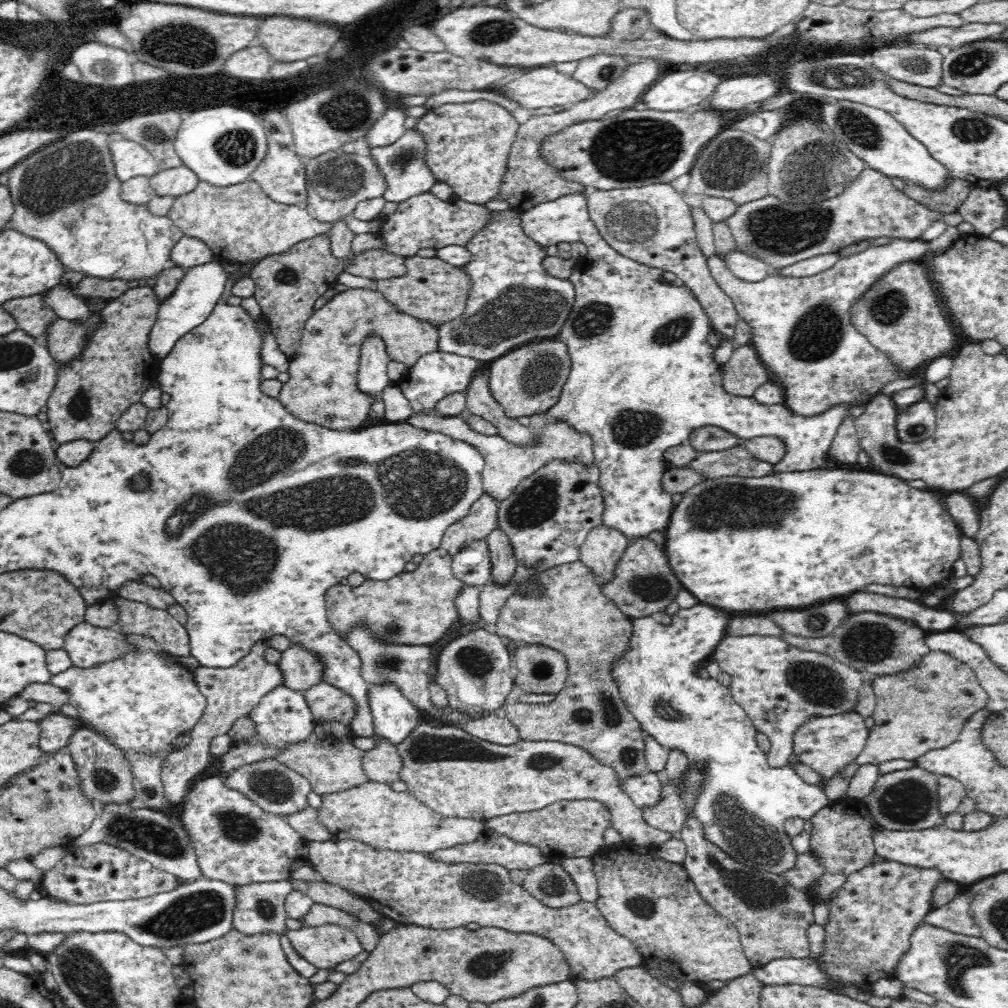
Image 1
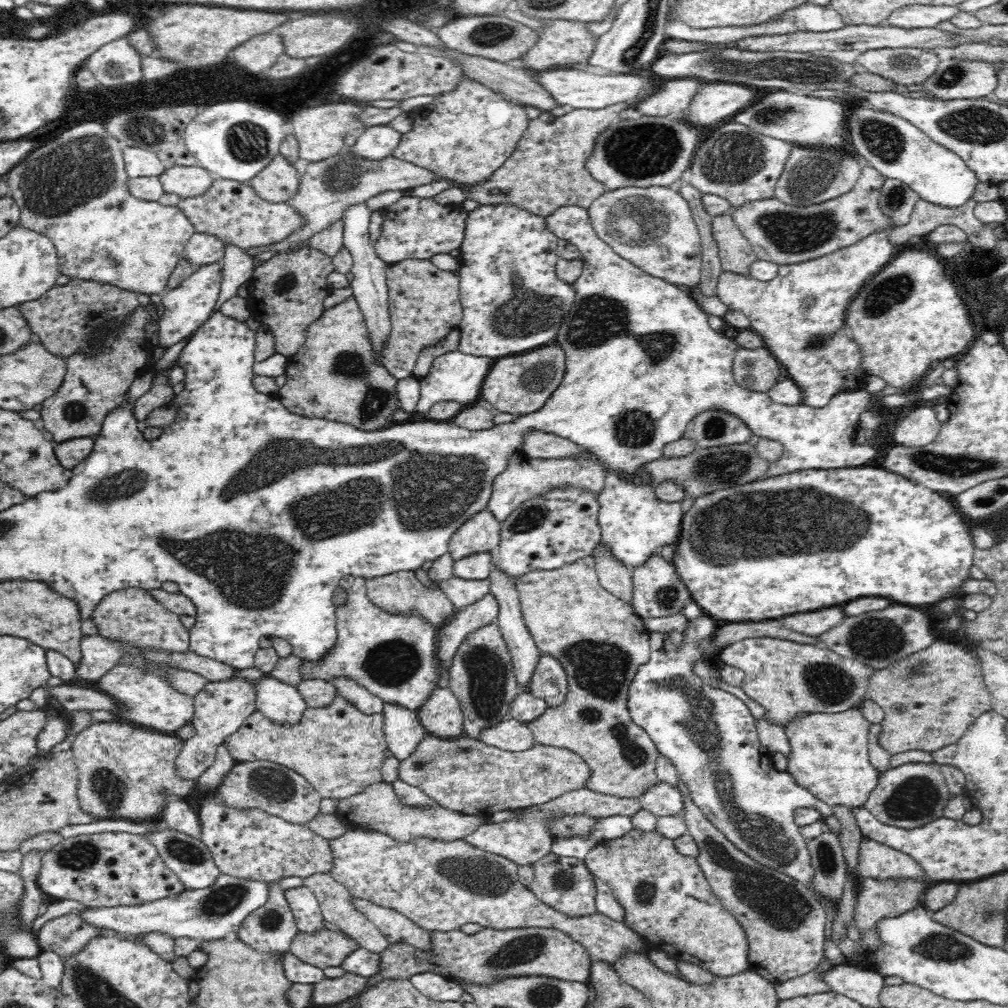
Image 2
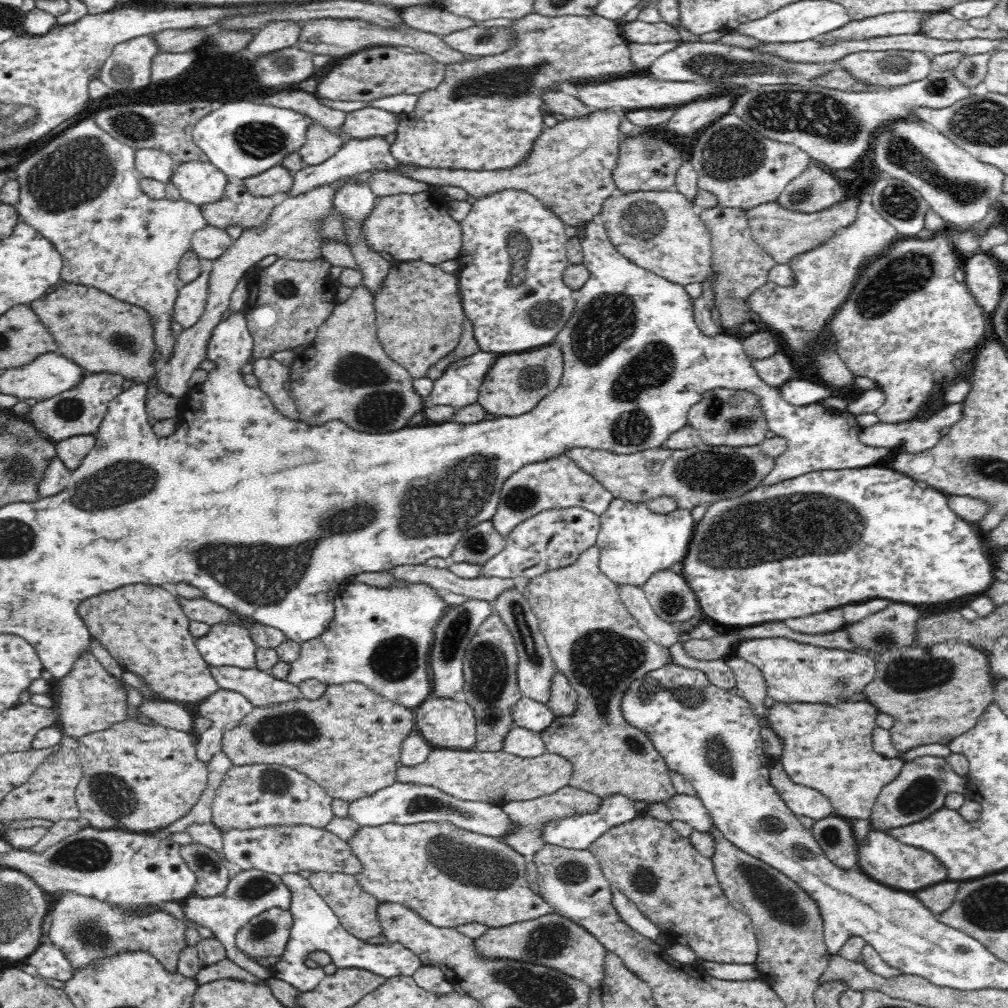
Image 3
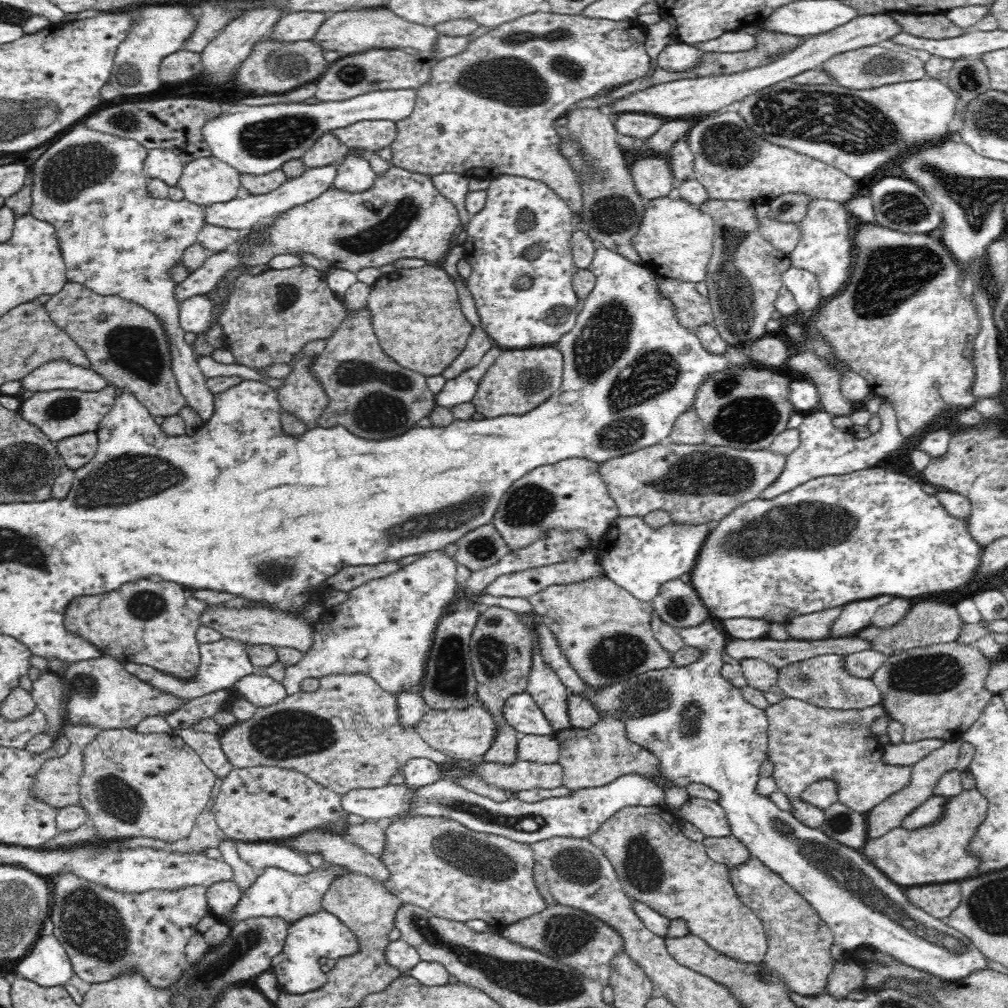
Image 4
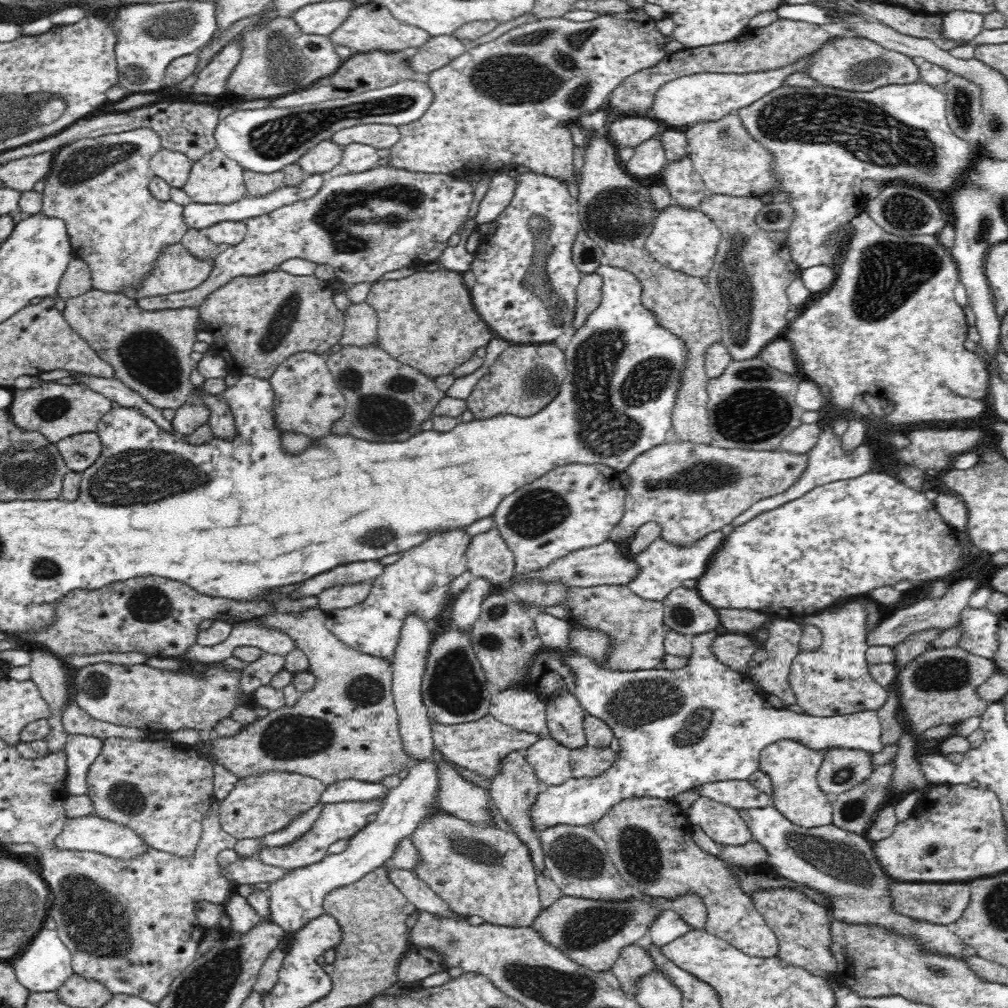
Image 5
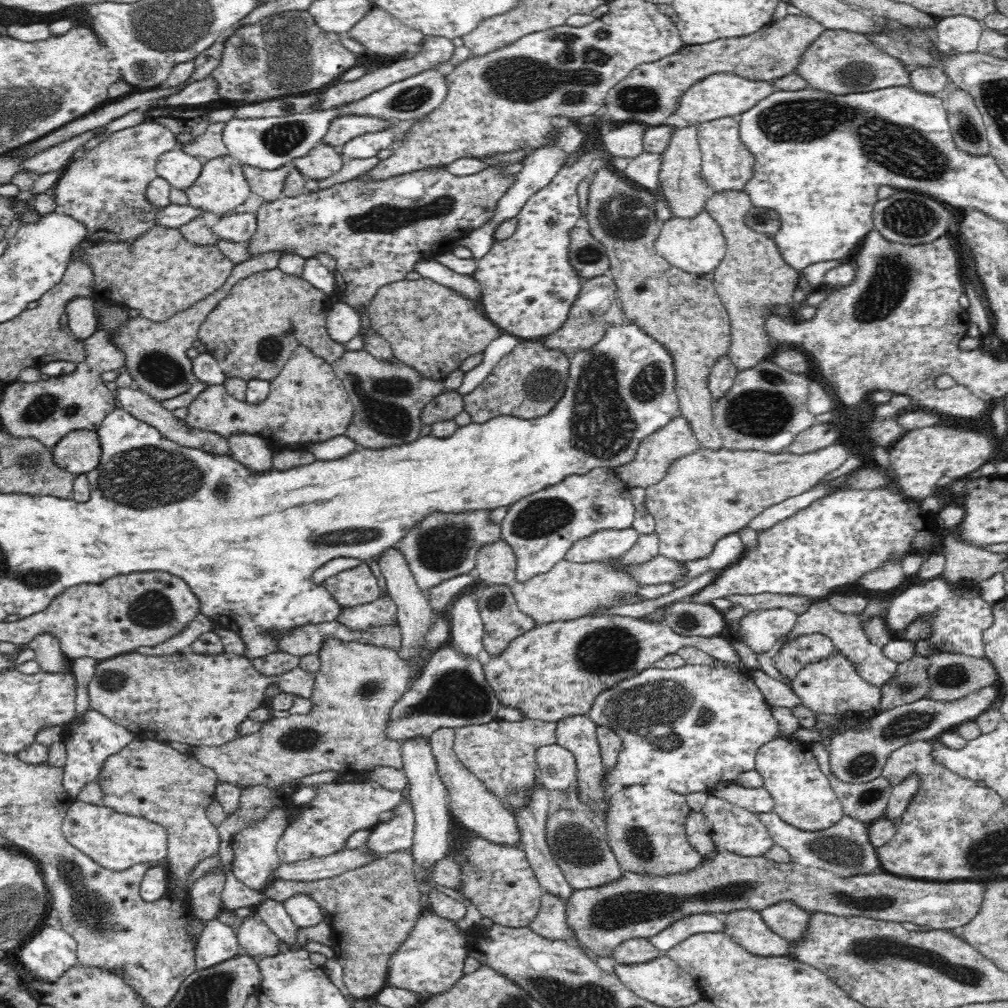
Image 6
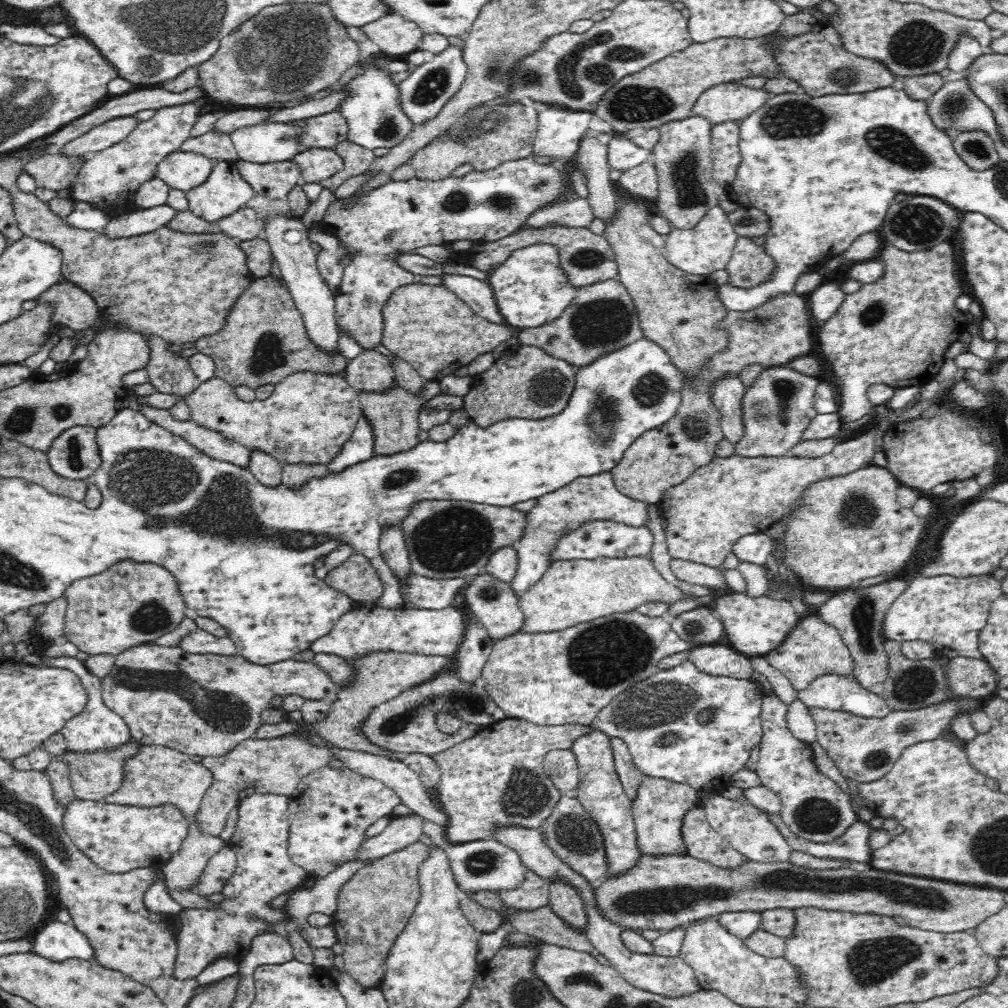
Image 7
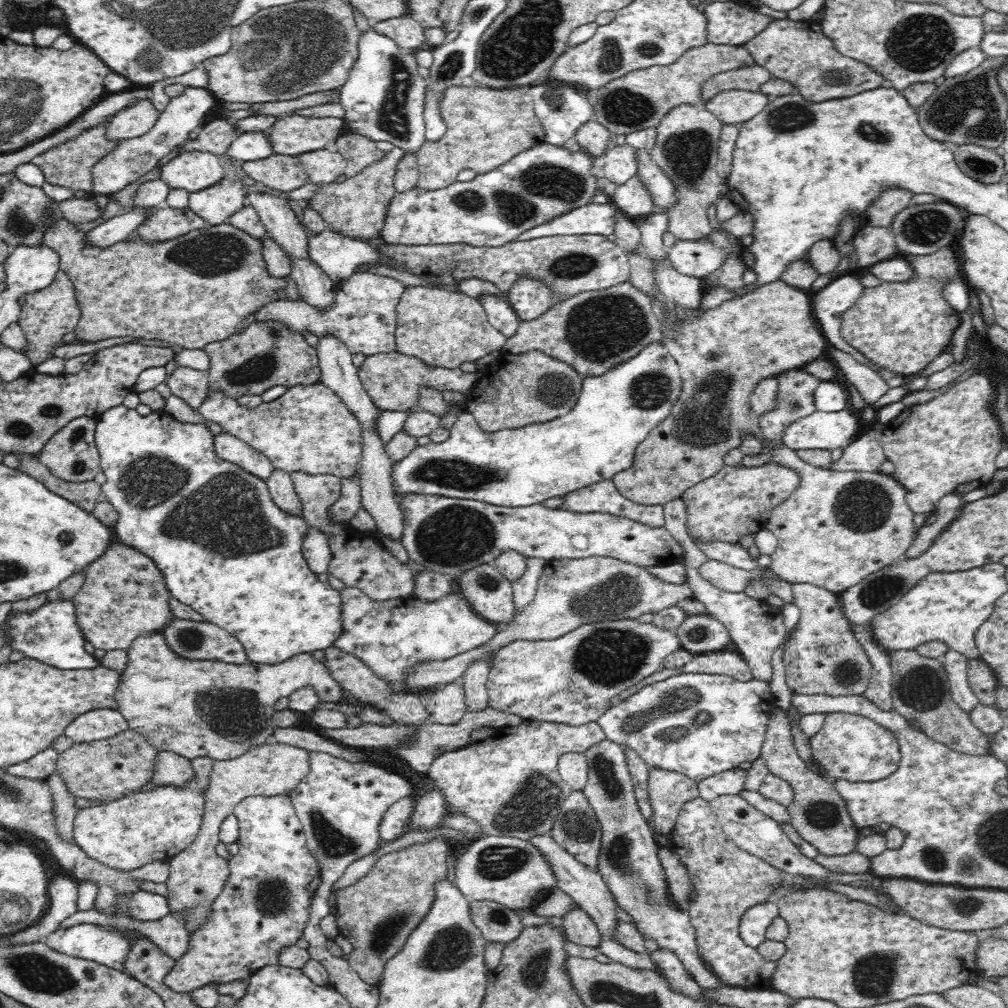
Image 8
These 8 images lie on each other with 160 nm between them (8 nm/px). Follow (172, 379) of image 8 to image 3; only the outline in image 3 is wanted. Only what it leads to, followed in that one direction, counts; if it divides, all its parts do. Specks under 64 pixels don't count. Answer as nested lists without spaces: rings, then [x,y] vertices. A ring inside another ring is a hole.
[[[61,281],[56,290],[49,295],[36,299],[30,304],[40,317],[42,324],[50,329],[59,346],[56,354],[72,359],[90,373],[112,373],[124,377],[125,381],[132,381],[134,386],[147,386],[145,394],[145,409],[150,418],[164,420],[180,415],[180,396],[168,394],[160,389],[157,370],[161,363],[156,363],[154,354],[157,344],[153,337],[153,326],[148,313],[144,309],[114,298],[112,295],[91,286],[76,285]]]

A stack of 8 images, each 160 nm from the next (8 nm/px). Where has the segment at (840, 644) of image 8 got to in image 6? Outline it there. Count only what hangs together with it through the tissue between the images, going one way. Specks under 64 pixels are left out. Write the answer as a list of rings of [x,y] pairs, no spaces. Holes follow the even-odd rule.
[[[800,634],[789,639],[783,648],[772,658],[772,663],[788,679],[795,679],[799,670],[814,662],[828,660],[838,654],[832,639],[825,634]]]

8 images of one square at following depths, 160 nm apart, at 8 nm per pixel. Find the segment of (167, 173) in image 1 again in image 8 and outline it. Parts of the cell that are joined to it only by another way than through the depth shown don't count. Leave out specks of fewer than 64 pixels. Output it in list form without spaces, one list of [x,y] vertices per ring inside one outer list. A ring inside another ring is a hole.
[[[226,178],[216,184],[189,194],[189,207],[207,223],[221,225],[244,207],[244,183],[228,182]]]

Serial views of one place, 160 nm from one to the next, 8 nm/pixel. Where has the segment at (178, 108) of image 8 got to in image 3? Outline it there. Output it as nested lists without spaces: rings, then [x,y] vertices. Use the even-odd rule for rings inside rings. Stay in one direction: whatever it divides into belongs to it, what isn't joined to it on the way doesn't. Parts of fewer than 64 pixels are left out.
[[[82,120],[78,122],[76,126],[64,130],[58,138],[50,140],[42,150],[38,150],[34,156],[30,156],[28,160],[20,162],[20,164],[14,169],[16,171],[16,181],[19,185],[19,197],[20,200],[15,204],[15,209],[20,214],[20,219],[33,226],[37,232],[42,233],[48,241],[54,244],[54,247],[62,255],[63,265],[61,270],[61,280],[74,283],[76,285],[91,286],[100,291],[104,291],[114,298],[121,301],[128,302],[136,305],[146,313],[148,313],[150,322],[153,326],[153,337],[157,344],[157,350],[160,354],[161,362],[168,362],[173,355],[173,350],[177,341],[177,335],[175,334],[172,324],[175,318],[175,304],[178,298],[178,291],[181,287],[181,280],[179,278],[179,262],[180,259],[186,255],[192,248],[193,234],[208,226],[208,221],[205,220],[200,206],[192,204],[184,199],[180,200],[168,200],[165,197],[161,199],[150,198],[140,187],[141,177],[138,171],[136,171],[135,165],[135,153],[136,150],[126,143],[120,142],[110,134],[101,130],[94,120]]]

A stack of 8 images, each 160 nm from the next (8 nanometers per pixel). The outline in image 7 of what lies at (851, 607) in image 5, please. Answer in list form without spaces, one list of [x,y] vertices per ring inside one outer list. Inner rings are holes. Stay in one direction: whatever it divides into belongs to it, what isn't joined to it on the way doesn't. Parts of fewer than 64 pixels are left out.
[[[827,674],[813,680],[806,688],[797,691],[797,698],[809,709],[840,710],[864,718],[884,718],[891,709],[886,700],[878,693],[867,691],[855,676]]]

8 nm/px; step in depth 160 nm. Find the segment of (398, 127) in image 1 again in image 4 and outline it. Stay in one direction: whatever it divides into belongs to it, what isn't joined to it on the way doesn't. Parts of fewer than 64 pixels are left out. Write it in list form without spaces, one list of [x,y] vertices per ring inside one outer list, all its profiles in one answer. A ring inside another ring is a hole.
[[[338,163],[331,165],[321,168],[310,168],[299,178],[287,180],[280,187],[266,194],[250,193],[246,198],[236,197],[228,202],[216,202],[206,205],[204,208],[204,224],[241,230],[242,232],[258,229],[264,226],[266,222],[269,222],[275,215],[290,210],[294,206],[310,202],[310,200],[318,198],[328,188],[332,188],[339,165]],[[444,173],[432,178],[436,189],[456,205],[462,229],[468,227],[471,215],[465,208],[465,196],[468,194],[472,177],[456,173]]]

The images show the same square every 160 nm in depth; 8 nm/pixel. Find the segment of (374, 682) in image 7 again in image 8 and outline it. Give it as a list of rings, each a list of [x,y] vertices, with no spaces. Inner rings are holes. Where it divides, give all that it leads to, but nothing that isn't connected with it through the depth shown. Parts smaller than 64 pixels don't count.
[[[590,556],[545,561],[536,596],[532,602],[520,610],[510,623],[504,625],[490,642],[455,658],[448,658],[444,662],[426,662],[418,665],[407,680],[407,684],[414,689],[450,684],[464,674],[467,666],[474,662],[493,659],[504,646],[514,641],[552,640],[584,624],[638,620],[641,615],[657,614],[676,605],[679,599],[692,596],[689,584],[684,586],[665,584],[648,573],[644,567],[622,562],[616,558]]]

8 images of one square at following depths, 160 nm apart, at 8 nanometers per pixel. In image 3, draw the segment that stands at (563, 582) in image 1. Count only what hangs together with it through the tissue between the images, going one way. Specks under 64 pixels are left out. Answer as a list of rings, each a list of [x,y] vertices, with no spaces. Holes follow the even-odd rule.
[[[592,544],[571,565],[529,579],[527,591],[523,594],[539,622],[554,666],[569,678],[569,683],[577,692],[579,704],[574,716],[556,718],[541,735],[548,753],[560,755],[572,763],[570,786],[599,797],[618,793],[647,803],[666,802],[678,793],[670,770],[652,741],[624,719],[620,702],[633,680],[651,670],[672,664],[674,659],[668,648],[655,644],[637,627],[638,622],[620,599],[618,586],[599,569],[599,554],[598,545]]]

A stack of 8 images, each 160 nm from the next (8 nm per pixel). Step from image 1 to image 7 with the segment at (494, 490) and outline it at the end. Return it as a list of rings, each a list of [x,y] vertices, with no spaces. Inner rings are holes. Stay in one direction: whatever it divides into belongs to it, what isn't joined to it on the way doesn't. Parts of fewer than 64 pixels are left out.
[[[611,472],[577,478],[570,484],[541,496],[538,498],[537,507],[528,512],[527,516],[530,517],[528,530],[513,544],[519,563],[510,584],[517,597],[526,594],[532,586],[540,582],[552,561],[550,550],[564,532],[576,530],[590,520],[613,520],[638,527],[646,527],[649,522],[648,504],[622,494],[616,488]]]

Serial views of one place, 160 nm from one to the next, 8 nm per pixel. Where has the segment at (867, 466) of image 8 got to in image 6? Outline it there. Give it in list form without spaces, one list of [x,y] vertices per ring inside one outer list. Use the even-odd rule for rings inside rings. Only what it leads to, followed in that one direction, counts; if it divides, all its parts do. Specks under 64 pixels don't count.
[[[832,443],[830,446],[824,447],[822,450],[812,451],[811,453],[806,454],[792,454],[788,452],[782,452],[778,454],[770,454],[767,452],[762,452],[759,450],[728,450],[728,449],[718,449],[717,451],[712,450],[708,447],[703,447],[700,450],[697,450],[694,454],[683,456],[682,458],[676,459],[668,469],[668,474],[665,474],[665,477],[657,482],[655,485],[645,488],[646,491],[646,506],[654,520],[656,521],[655,532],[659,536],[659,554],[670,558],[672,560],[680,561],[687,563],[690,561],[699,561],[700,559],[705,559],[716,546],[716,543],[725,536],[729,534],[736,534],[743,528],[749,526],[749,522],[756,518],[756,515],[759,515],[761,512],[764,512],[764,509],[770,508],[775,504],[784,502],[793,496],[798,496],[799,494],[804,494],[806,491],[809,491],[812,487],[816,486],[824,476],[828,476],[830,472],[838,470],[849,456],[852,456],[854,452],[853,448],[844,445],[844,444],[835,444]]]

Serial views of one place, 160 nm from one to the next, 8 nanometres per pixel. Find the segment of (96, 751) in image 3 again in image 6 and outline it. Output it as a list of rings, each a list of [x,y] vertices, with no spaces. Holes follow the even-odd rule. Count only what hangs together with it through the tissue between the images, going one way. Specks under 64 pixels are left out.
[[[134,739],[120,752],[111,754],[104,763],[99,774],[99,783],[102,789],[102,804],[132,816],[143,816],[152,822],[157,822],[167,828],[168,833],[168,858],[165,866],[168,869],[171,890],[182,903],[190,904],[190,880],[199,872],[200,866],[206,858],[219,854],[222,842],[217,828],[212,825],[206,816],[210,802],[215,799],[215,786],[217,774],[215,770],[200,764],[194,756],[180,753],[164,742],[145,739]]]

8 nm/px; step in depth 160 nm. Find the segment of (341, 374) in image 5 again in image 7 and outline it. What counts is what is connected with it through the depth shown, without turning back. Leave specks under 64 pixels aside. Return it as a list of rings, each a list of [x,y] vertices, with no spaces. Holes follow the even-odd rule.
[[[428,381],[423,395],[414,395],[412,391],[403,387],[392,389],[387,393],[359,393],[363,415],[368,415],[372,419],[373,428],[375,428],[374,453],[376,455],[393,455],[415,447],[420,442],[418,434],[421,430],[418,424],[418,414],[421,411],[422,402],[426,402],[428,398],[440,393],[440,386],[436,381]]]

